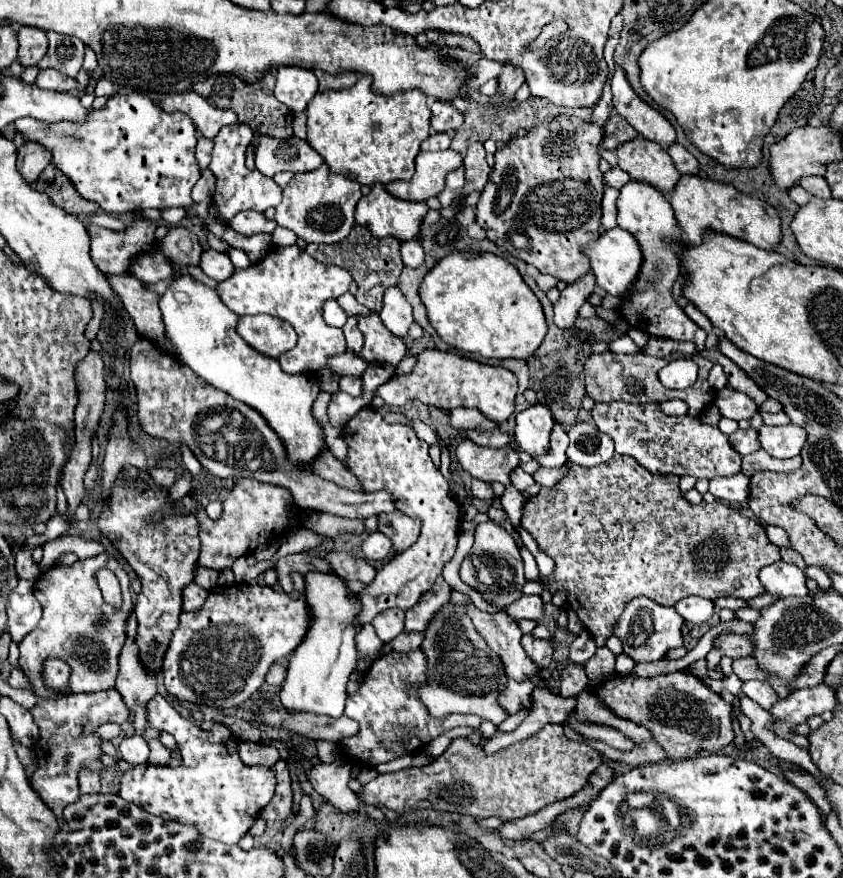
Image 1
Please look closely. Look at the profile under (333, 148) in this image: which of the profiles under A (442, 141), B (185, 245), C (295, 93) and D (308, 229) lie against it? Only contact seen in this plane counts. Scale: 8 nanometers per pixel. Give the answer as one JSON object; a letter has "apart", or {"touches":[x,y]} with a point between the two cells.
{"A":{"touches":[422,140]},"B":"apart","C":{"touches":[309,100]},"D":{"touches":[342,173]}}

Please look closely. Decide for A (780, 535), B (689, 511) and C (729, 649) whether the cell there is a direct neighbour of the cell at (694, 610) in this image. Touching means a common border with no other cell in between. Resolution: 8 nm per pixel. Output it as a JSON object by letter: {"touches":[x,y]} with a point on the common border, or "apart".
{"A":"apart","B":{"touches":[692,595]},"C":"apart"}

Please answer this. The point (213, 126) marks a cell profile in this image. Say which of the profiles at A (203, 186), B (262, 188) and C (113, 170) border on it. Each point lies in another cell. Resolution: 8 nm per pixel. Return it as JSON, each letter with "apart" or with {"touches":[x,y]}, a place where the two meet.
{"A":"apart","B":{"touches":[221,128]},"C":{"touches":[180,112]}}

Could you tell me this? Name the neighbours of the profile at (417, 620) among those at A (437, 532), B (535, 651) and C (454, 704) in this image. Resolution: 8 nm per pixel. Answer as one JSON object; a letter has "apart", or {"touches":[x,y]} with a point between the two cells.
{"A":{"touches":[421,594]},"B":"apart","C":{"touches":[438,610]}}

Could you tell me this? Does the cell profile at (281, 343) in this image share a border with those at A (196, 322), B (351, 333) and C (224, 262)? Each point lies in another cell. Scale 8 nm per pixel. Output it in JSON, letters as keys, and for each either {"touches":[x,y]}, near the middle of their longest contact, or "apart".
{"A":{"touches":[249,343]},"B":"apart","C":"apart"}

